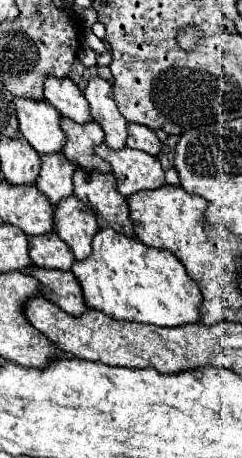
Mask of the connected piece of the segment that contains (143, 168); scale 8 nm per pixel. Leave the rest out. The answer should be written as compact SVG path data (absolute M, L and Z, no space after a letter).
M98 145L96 153L98 157L102 157L112 165L118 191L124 197L130 197L130 193L134 195L138 191L158 189L166 185L164 169L154 155L148 155L144 151L130 149L130 147L114 151L108 145Z

